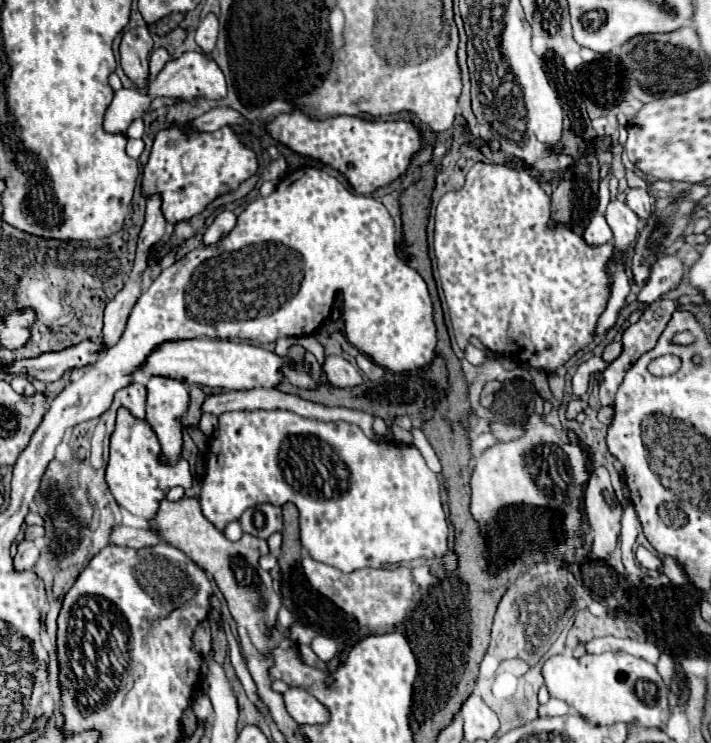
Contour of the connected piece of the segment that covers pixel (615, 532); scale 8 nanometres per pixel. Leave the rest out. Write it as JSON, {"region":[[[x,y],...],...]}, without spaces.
{"region":[[[592,468],[584,494],[584,512],[588,512],[588,522],[592,524],[592,553],[597,559],[606,560],[618,544],[622,530],[620,520],[624,514],[624,506],[618,502],[614,488],[610,486],[606,468]]]}

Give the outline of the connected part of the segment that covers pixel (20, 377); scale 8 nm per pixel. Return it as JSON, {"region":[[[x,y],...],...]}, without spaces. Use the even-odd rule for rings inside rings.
{"region":[[[16,374],[10,384],[12,384],[12,388],[14,388],[16,392],[20,392],[20,394],[26,394],[26,396],[32,396],[32,394],[34,394],[34,386],[32,386],[32,382],[28,380],[28,376],[24,376],[24,374]]]}

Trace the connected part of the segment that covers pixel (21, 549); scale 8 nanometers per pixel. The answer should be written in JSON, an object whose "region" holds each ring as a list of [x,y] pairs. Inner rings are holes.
{"region":[[[32,540],[18,542],[18,554],[14,556],[14,568],[16,570],[30,570],[40,558],[40,550]]]}

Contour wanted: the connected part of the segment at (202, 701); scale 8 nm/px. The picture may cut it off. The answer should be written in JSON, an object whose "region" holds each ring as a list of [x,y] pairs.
{"region":[[[202,694],[202,696],[198,696],[196,700],[194,700],[194,706],[192,706],[192,710],[194,710],[194,714],[196,714],[196,718],[212,718],[212,704],[210,704],[210,700],[208,700],[208,696],[206,694]]]}

